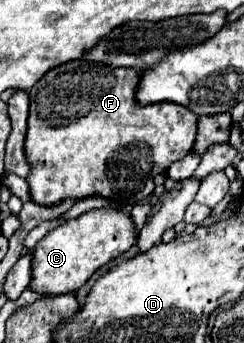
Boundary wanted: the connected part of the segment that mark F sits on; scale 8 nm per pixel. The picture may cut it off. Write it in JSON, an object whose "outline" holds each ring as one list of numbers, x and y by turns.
{"outline":[[73,60,73,64,61,64,61,68,53,68,53,72,49,72,49,76,45,76,45,80,39,80,33,88,31,88,31,108,29,108,29,130,27,130,27,140,25,140,25,154,31,162,31,176,27,178,29,188,31,188,31,198,37,204,57,204,59,200,65,198,87,198,93,194,111,198,121,202,123,206,133,206,143,202,155,188,153,178,157,174,165,174,167,168,181,160,181,156,189,154,195,138,197,138,197,116,193,116,193,112,189,112,189,108,181,108,181,104,169,104,169,102,161,102,161,104,137,104,137,100,133,100,133,96,137,94,137,78,141,74,133,68,113,68,101,62,87,62,87,60]]}

